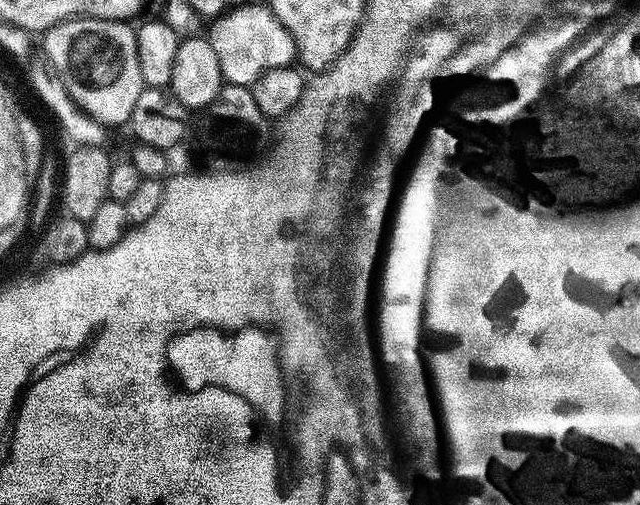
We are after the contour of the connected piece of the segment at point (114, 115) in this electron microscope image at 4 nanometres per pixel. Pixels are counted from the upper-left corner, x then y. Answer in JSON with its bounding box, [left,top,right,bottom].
[44,17,144,129]

